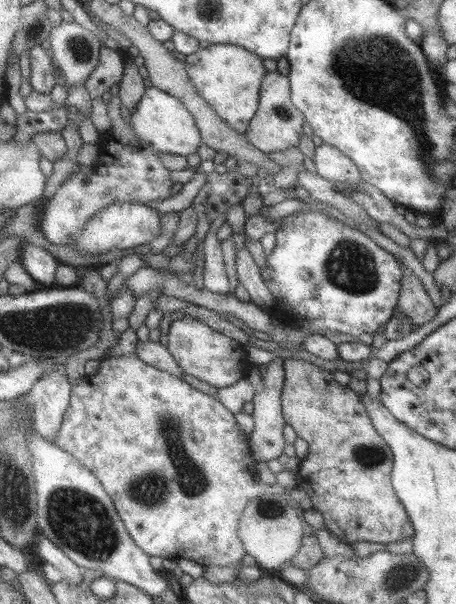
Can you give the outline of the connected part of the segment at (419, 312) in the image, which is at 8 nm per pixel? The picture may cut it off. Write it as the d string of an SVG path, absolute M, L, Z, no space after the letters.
M395 257L395 262L401 266L402 273L395 313L407 317L415 325L422 325L433 318L437 307L431 303L419 278L414 276L410 269L404 267L400 259Z

